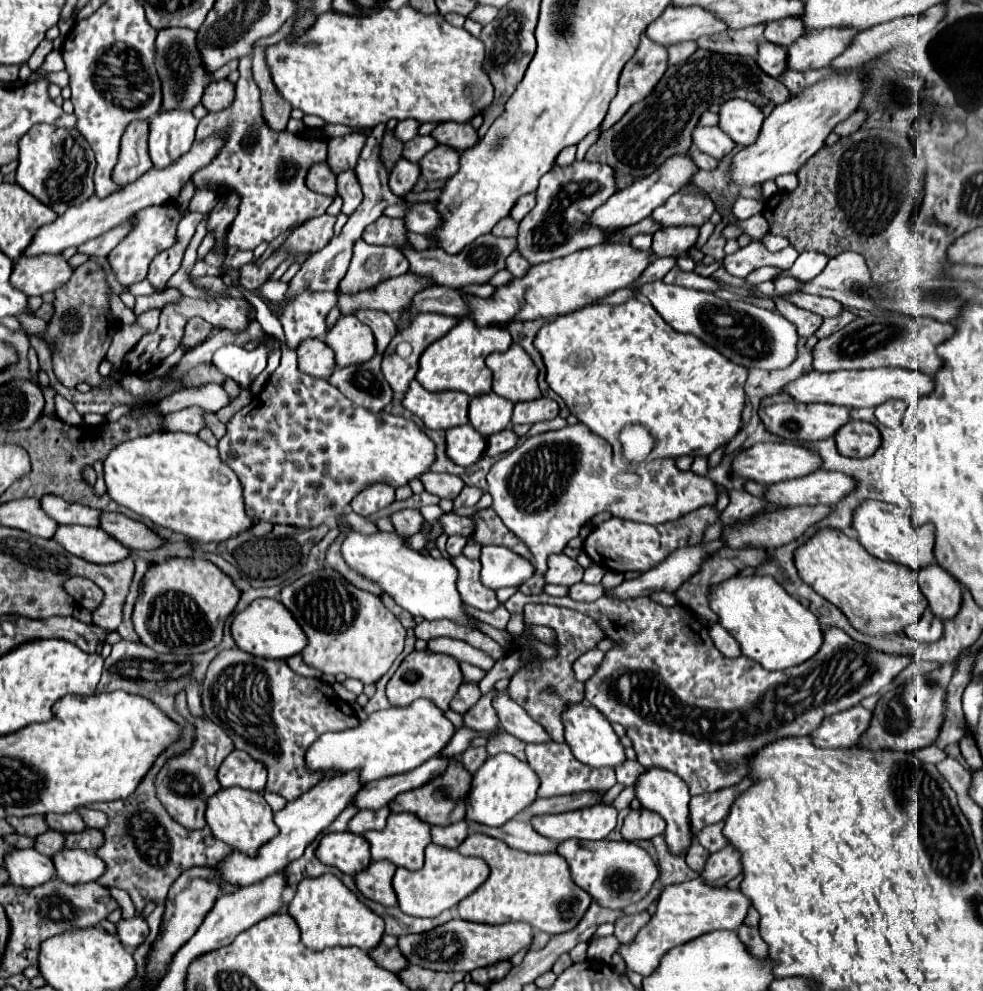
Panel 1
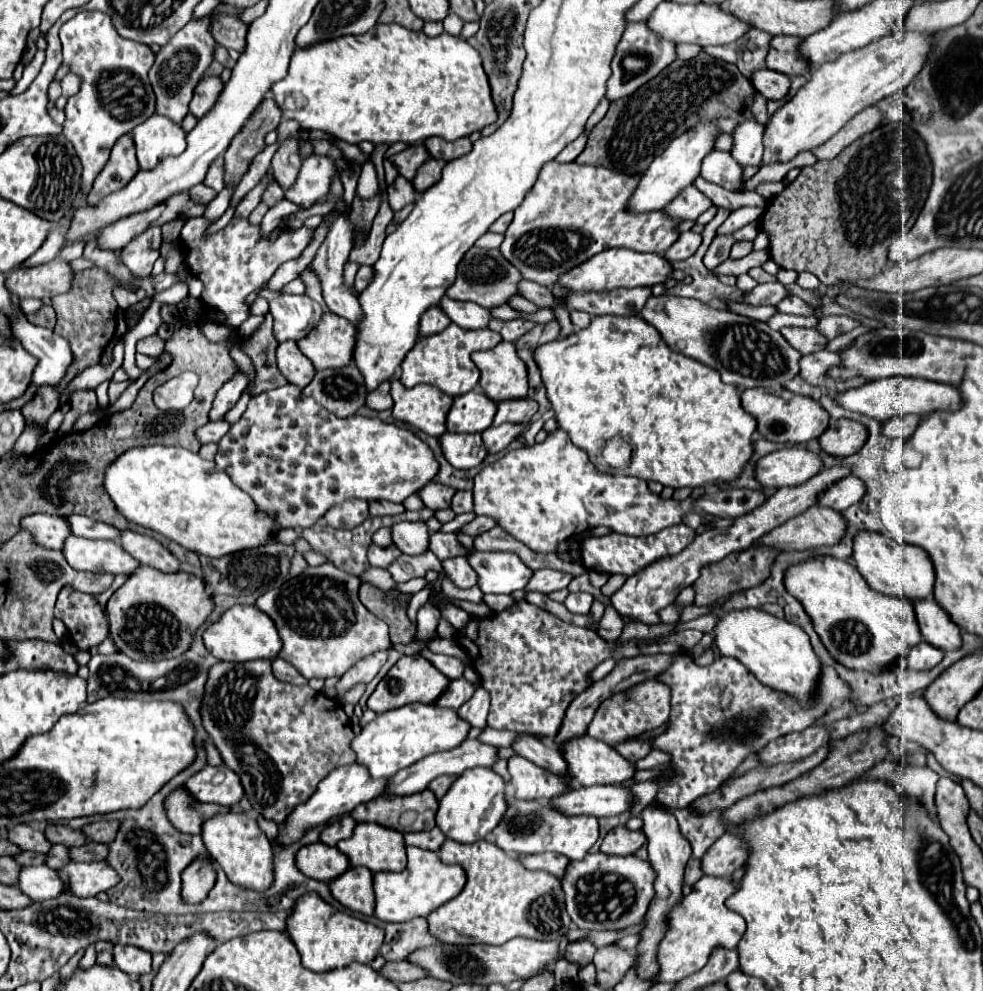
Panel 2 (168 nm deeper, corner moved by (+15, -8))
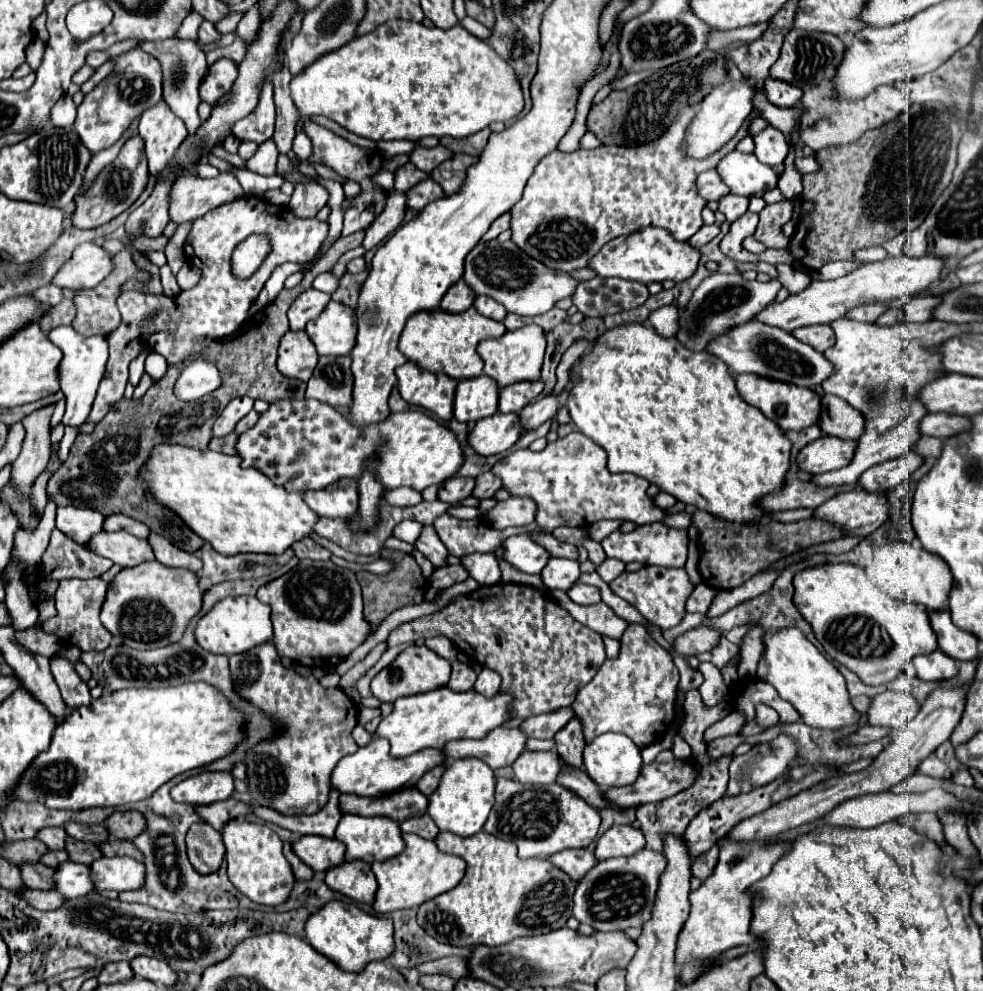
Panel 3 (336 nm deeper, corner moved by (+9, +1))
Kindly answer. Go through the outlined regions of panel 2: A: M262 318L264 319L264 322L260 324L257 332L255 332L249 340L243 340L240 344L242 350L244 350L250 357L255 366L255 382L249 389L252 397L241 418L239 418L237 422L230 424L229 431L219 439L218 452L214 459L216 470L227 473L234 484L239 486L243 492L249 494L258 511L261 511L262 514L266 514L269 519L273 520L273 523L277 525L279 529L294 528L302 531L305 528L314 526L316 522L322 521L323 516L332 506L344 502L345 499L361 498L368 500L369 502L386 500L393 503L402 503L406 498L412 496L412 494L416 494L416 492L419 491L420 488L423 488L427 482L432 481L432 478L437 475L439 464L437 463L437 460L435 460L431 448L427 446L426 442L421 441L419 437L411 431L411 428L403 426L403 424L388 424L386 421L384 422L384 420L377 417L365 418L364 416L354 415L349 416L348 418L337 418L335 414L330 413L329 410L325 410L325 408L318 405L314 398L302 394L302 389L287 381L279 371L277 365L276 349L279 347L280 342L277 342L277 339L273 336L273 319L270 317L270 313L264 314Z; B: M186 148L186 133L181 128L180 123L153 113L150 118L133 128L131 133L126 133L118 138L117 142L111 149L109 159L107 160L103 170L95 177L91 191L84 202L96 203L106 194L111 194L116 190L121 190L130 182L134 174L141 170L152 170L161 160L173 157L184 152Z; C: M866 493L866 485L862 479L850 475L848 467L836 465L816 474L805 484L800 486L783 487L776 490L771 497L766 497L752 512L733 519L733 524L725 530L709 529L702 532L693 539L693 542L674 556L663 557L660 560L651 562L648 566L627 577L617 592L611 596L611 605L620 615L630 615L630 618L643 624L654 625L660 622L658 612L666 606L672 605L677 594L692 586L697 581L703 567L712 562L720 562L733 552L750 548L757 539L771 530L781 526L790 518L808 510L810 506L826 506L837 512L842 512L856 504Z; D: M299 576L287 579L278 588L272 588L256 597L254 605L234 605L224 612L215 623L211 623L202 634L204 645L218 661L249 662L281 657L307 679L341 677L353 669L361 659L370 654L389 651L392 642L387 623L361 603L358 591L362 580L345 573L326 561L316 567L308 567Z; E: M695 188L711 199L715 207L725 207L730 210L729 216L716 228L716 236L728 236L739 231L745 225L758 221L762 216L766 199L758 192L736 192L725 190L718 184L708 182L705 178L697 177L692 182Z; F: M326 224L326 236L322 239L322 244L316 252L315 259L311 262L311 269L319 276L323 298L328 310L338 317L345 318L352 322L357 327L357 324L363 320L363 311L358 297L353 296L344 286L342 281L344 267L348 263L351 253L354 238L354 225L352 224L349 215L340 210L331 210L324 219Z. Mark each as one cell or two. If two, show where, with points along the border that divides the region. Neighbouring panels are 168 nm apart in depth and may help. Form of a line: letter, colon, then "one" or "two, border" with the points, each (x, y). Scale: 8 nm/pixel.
A: two, border (287, 382), (269, 389), (252, 395)
B: two, border (130, 133), (135, 151), (139, 168)
C: two, border (849, 475), (830, 483), (815, 498), (815, 504)
D: two, border (255, 604), (272, 621), (277, 630), (282, 644), (277, 654), (278, 656)
E: two, border (763, 208), (760, 206), (742, 205), (730, 211)
F: one

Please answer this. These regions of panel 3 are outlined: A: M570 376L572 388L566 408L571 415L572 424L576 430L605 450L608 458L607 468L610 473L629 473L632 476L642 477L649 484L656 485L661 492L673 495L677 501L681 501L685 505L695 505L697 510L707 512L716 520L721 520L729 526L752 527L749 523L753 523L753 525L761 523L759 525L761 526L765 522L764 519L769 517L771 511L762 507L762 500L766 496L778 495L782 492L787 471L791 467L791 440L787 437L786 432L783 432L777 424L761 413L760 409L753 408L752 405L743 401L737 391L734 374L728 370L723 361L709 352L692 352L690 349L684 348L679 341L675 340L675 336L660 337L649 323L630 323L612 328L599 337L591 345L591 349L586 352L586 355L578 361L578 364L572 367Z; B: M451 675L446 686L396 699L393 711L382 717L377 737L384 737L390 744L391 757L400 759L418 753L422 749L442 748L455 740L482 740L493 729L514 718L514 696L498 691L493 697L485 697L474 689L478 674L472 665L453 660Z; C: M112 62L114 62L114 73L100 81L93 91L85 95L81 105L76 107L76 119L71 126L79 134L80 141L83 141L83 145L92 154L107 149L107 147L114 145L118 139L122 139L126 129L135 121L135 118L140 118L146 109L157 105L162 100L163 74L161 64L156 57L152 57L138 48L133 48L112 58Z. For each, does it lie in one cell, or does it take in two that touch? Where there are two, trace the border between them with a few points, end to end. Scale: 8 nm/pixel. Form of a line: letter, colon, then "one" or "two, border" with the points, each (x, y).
A: one
B: two, border (446, 686), (455, 691), (462, 691), (468, 688), (473, 689)
C: one

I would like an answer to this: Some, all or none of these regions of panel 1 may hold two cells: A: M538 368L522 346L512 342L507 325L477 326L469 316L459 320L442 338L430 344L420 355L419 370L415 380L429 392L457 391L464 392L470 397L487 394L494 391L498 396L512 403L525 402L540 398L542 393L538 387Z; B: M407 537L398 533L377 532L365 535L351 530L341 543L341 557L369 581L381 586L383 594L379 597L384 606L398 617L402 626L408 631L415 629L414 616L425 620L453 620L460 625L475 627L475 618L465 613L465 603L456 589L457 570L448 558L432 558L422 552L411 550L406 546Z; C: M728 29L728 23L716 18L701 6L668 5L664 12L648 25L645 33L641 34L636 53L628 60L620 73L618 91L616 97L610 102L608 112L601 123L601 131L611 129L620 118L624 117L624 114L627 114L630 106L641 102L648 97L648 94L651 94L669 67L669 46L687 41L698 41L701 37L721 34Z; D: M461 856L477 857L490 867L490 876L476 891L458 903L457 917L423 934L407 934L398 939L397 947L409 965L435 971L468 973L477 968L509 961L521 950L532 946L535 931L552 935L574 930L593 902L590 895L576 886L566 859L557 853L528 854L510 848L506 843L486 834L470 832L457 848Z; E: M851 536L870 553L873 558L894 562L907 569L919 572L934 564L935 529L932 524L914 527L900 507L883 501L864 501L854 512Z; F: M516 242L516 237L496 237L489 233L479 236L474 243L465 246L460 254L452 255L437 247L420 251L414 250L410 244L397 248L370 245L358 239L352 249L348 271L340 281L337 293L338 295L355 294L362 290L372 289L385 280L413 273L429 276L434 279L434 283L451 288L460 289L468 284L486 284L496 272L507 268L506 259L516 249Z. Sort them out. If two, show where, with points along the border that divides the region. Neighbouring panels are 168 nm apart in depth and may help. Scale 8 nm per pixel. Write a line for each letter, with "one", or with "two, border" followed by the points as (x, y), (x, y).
A: two, border (513, 343), (503, 351), (493, 351), (484, 360), (492, 373), (492, 390)
B: two, border (383, 593), (385, 592), (397, 605), (403, 607), (413, 616)
C: two, border (645, 32), (653, 41), (657, 41), (667, 47)
D: two, border (457, 917), (488, 924), (526, 921), (535, 930)
E: one
F: two, border (397, 248), (407, 259), (410, 273)

